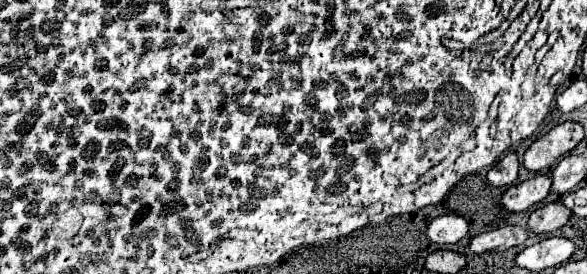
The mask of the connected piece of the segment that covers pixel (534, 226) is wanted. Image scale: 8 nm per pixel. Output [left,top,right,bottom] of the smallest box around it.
[527,203,571,233]

